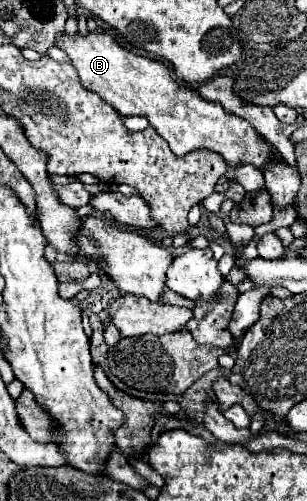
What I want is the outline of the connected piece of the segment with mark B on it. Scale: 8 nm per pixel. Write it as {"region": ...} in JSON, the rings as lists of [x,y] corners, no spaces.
{"region":[[[80,32],[62,34],[56,46],[68,54],[86,90],[96,92],[122,116],[146,116],[176,156],[208,148],[222,154],[230,166],[252,164],[260,170],[264,170],[266,160],[272,156],[272,146],[260,140],[246,120],[226,112],[220,102],[200,98],[198,92],[176,82],[162,62],[128,52],[108,32],[88,32],[86,36]]]}

